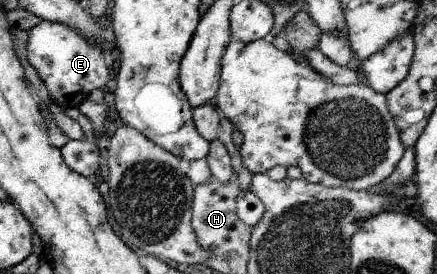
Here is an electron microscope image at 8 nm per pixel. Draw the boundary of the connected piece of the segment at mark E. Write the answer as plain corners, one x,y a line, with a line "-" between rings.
42,20
27,31
27,58
49,91
51,102
76,110
94,89
110,86
110,65
96,42
91,42
74,28

